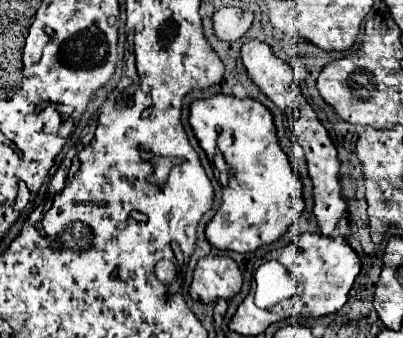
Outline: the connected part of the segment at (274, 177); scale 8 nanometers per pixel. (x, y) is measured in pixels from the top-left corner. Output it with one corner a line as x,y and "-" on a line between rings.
217,94
207,100
193,102
189,122
205,154
213,158
215,152
221,152
235,172
235,178
231,180
231,184
223,188
223,202
221,202
219,212
213,216
213,220
207,224
207,230
205,230
211,246
215,246
217,250
231,250
231,252
247,254
247,252
255,252
261,246
277,242
291,228
297,216
303,212
305,202
301,194
301,184
297,182
293,174
289,154
279,146
271,112
257,100
251,100
251,98
239,100
235,96

